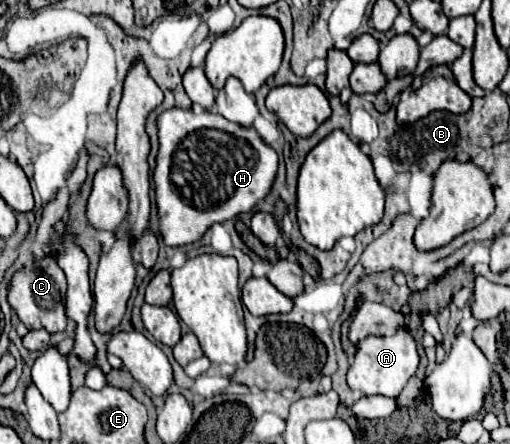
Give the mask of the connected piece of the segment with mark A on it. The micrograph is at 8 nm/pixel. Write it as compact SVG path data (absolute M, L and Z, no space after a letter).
M406 328L396 330L392 336L368 336L360 342L356 342L356 354L352 356L352 366L348 370L348 386L352 390L358 390L362 396L390 396L396 398L402 388L406 386L408 378L416 374L418 368L418 350L416 350L416 340Z

